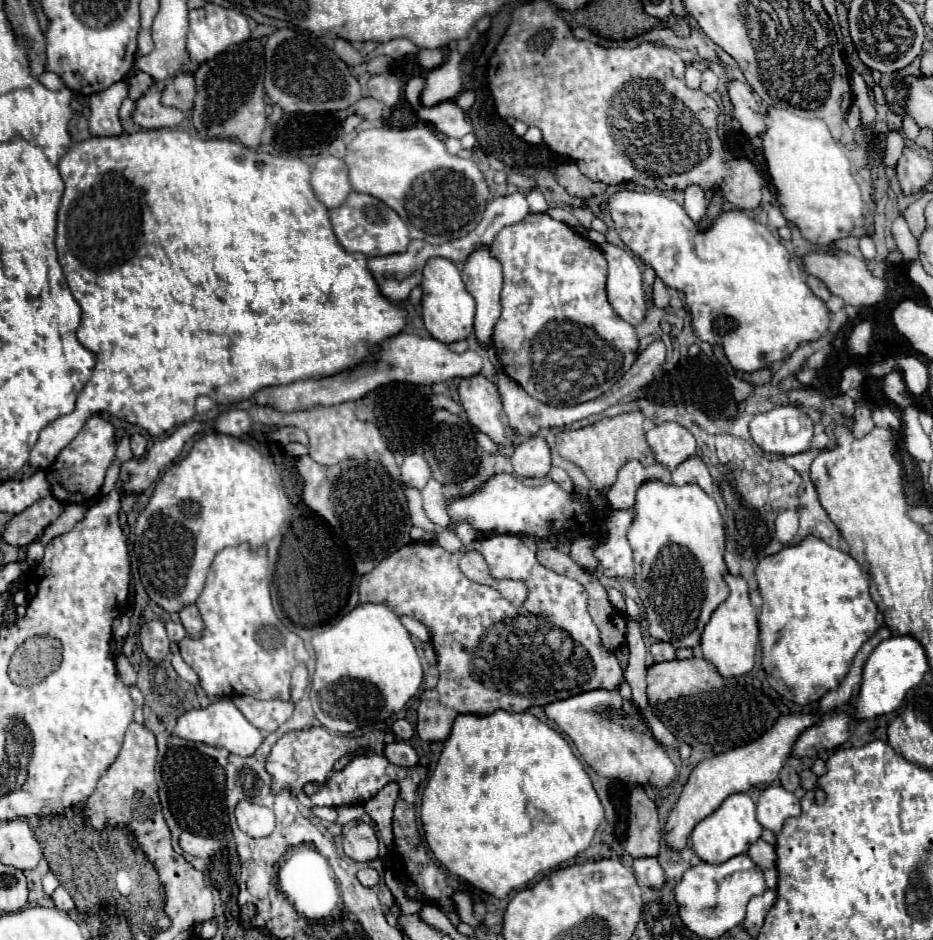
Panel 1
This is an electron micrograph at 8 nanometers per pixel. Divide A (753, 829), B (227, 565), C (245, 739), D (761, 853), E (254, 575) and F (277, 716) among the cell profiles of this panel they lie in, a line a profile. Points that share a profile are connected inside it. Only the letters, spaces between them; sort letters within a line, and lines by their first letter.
A
B E
C
D
F

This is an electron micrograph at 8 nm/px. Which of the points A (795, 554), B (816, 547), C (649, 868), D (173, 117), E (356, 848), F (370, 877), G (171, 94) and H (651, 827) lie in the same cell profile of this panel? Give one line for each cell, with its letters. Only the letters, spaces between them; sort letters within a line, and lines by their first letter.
A B
C
D
E
F
G
H

